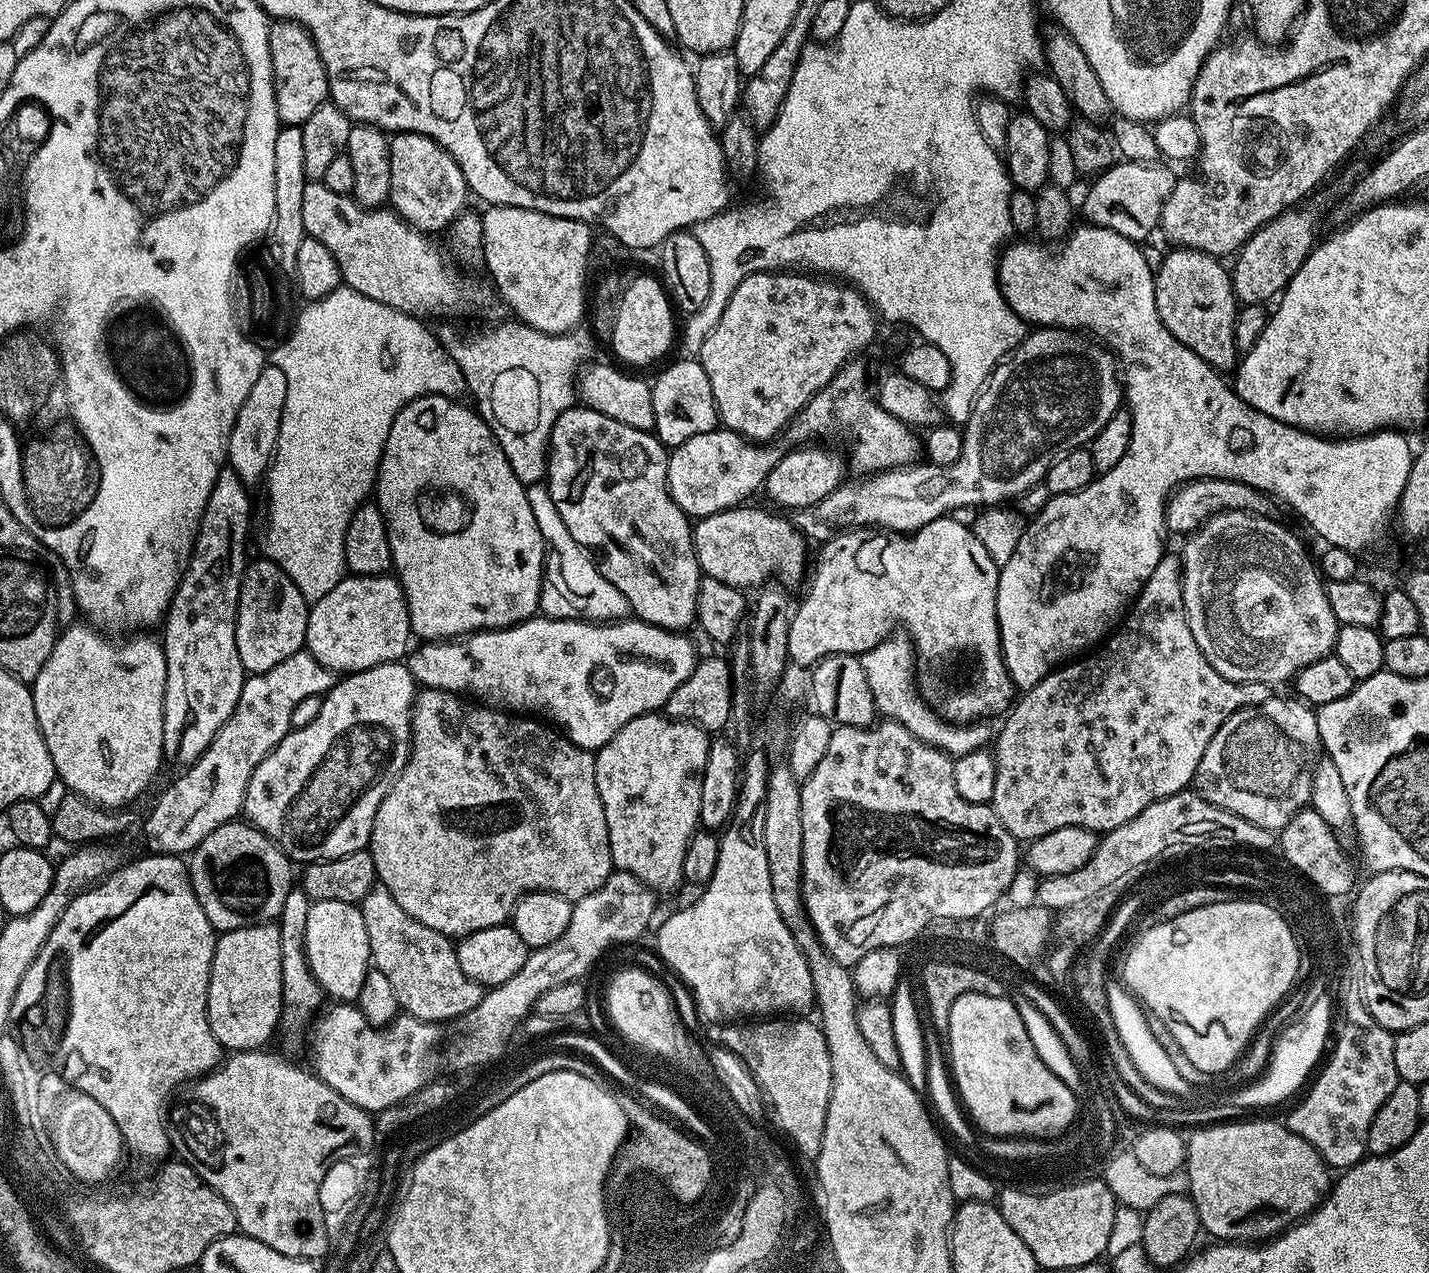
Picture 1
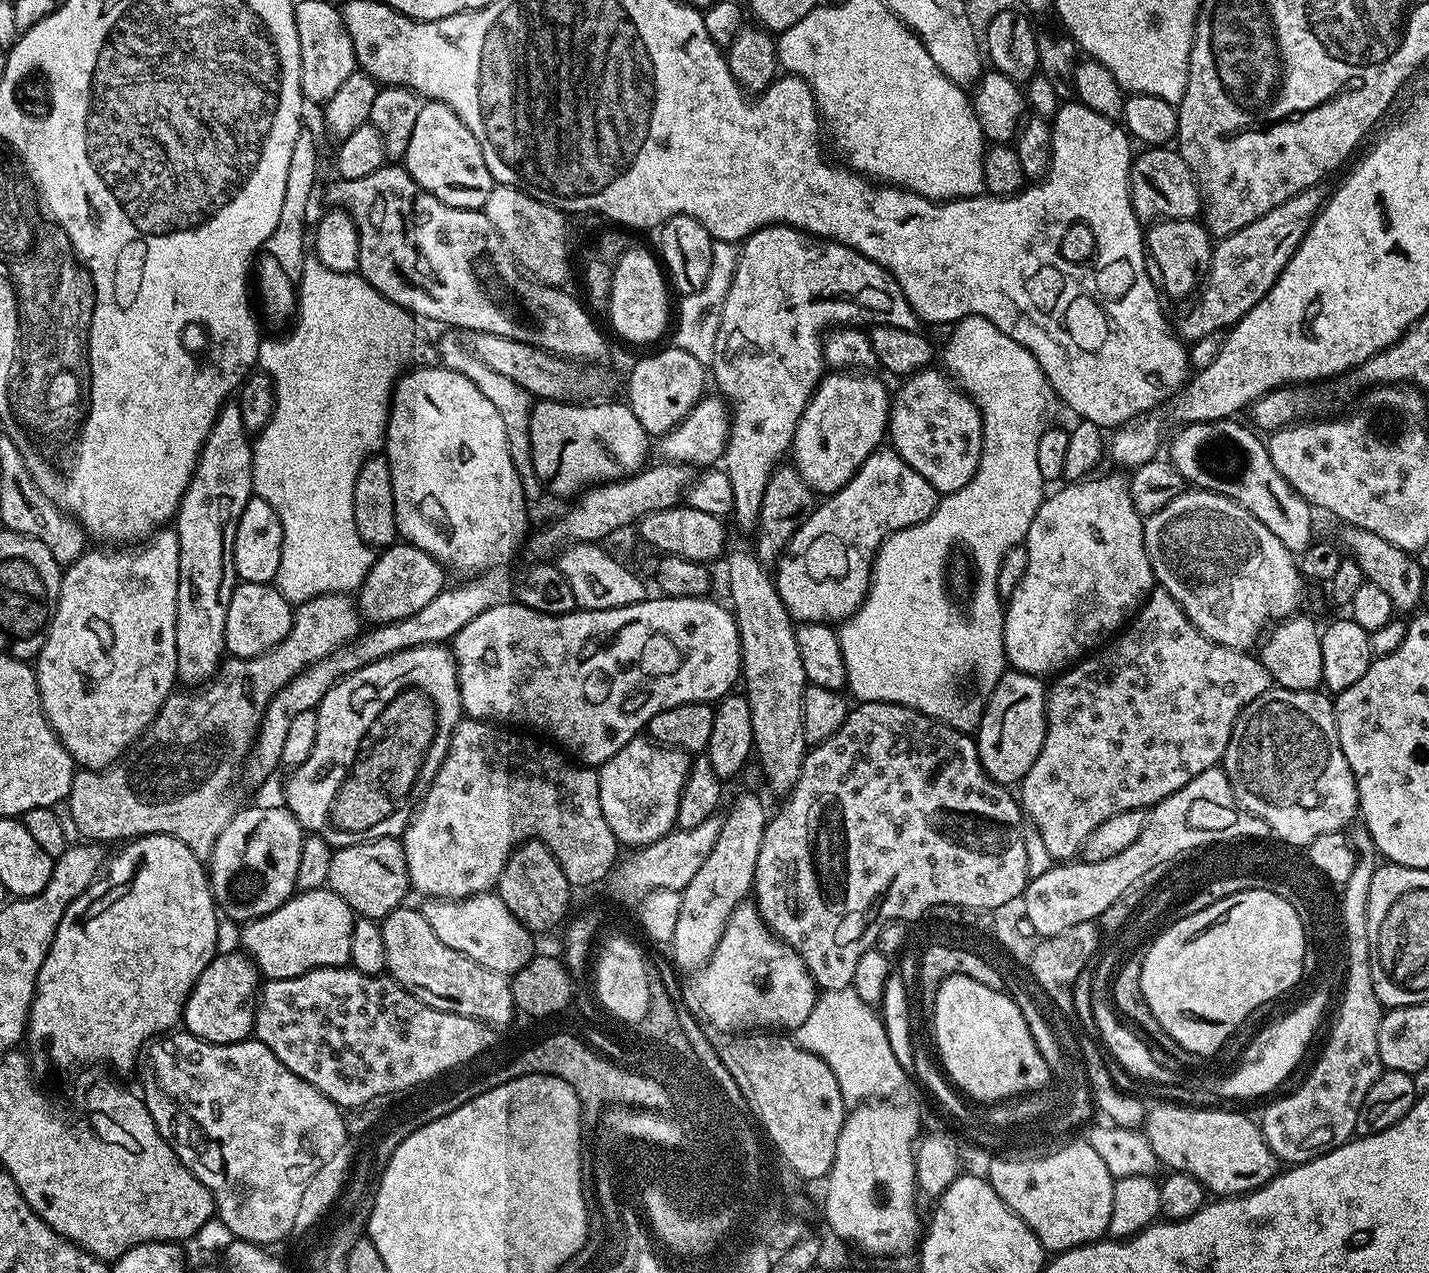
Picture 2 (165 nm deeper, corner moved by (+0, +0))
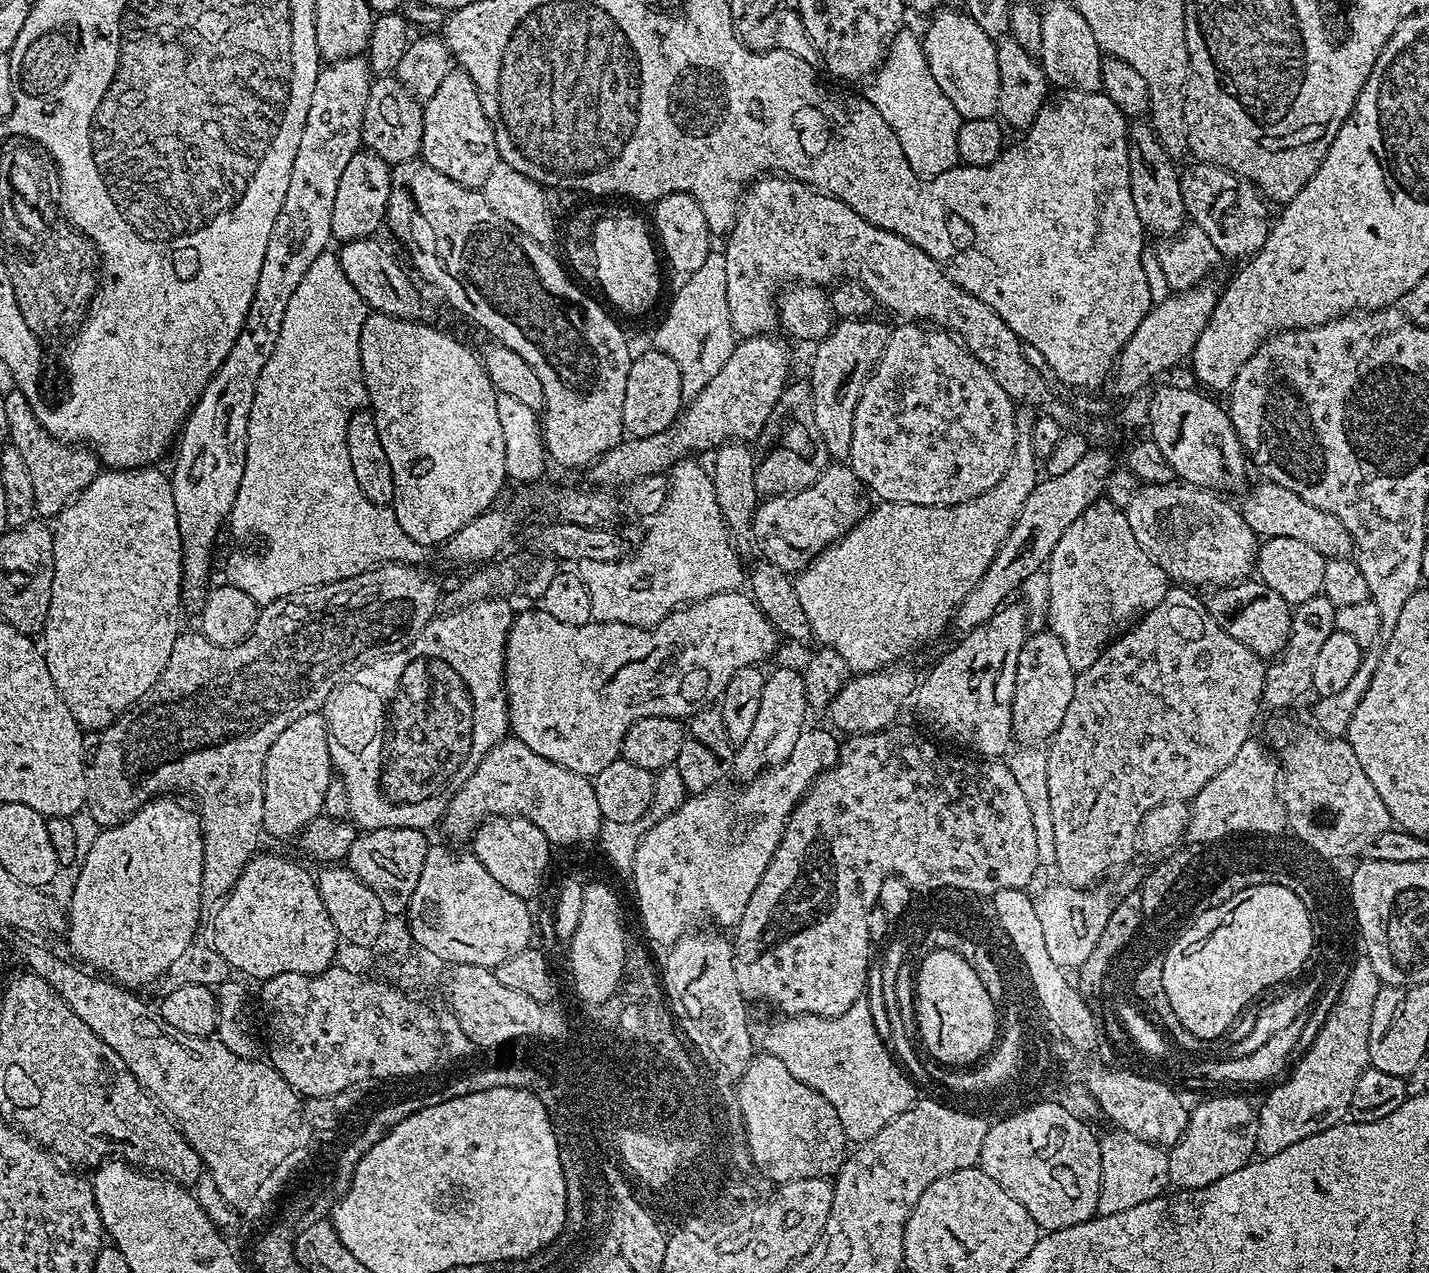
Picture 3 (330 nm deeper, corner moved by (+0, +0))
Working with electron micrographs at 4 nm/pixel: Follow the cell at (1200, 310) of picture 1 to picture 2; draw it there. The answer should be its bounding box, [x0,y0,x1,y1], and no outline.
[1146,219,1213,300]

